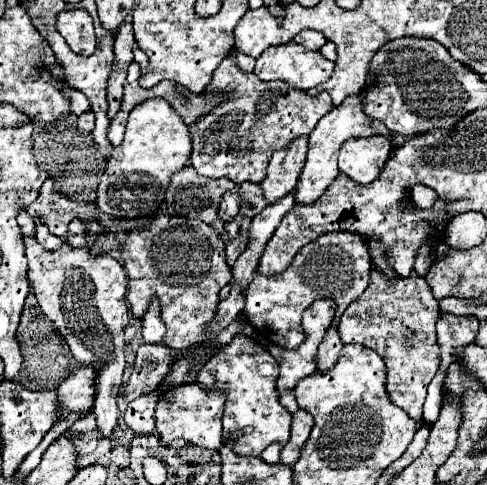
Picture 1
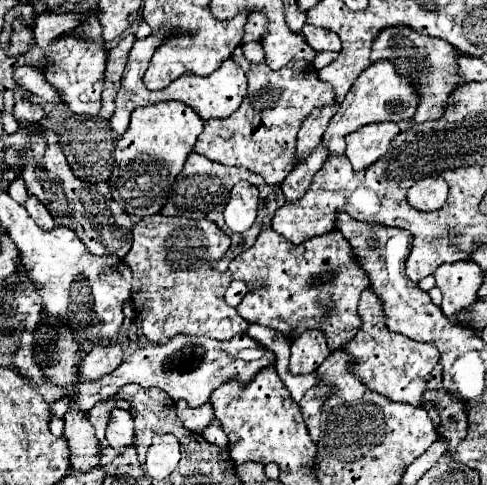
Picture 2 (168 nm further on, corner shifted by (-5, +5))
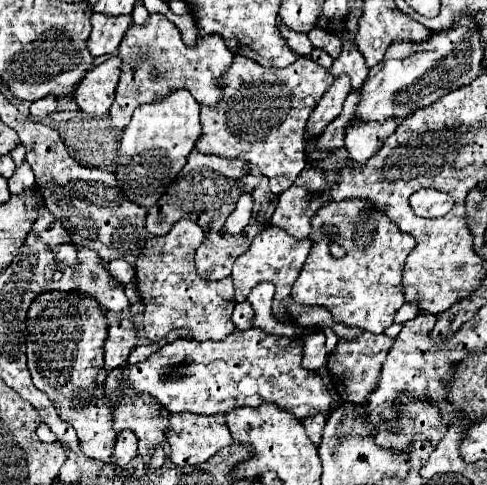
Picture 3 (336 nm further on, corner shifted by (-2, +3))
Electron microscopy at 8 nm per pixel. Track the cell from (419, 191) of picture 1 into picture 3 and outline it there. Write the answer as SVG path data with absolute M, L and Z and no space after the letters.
M417 190L409 198L409 204L411 204L413 212L421 218L445 216L451 210L453 202L455 200L443 190Z

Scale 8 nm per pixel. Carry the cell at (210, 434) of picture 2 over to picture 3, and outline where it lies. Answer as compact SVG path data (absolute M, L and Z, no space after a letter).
M189 412L170 413L167 440L171 444L169 458L179 466L201 464L201 462L209 460L213 454L217 454L221 448L233 444L229 428L225 426L225 416L223 414L199 416L199 414L189 414Z

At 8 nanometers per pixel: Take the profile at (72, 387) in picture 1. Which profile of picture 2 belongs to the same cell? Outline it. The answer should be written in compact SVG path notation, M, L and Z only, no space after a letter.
M120 344L108 346L94 346L80 364L80 378L82 380L98 380L110 372L114 372L124 360L124 350Z

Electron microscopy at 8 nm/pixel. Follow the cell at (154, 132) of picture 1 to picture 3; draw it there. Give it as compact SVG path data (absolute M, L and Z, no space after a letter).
M179 90L169 98L143 104L133 112L129 126L123 130L115 168L119 188L127 198L131 198L131 202L149 210L165 194L173 178L185 166L185 160L201 134L199 110L201 106L195 98L187 94L187 90Z

